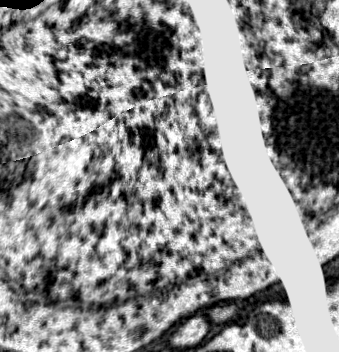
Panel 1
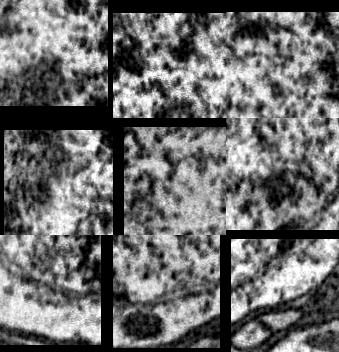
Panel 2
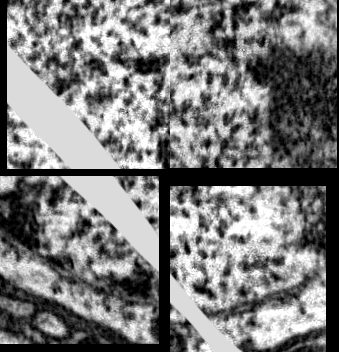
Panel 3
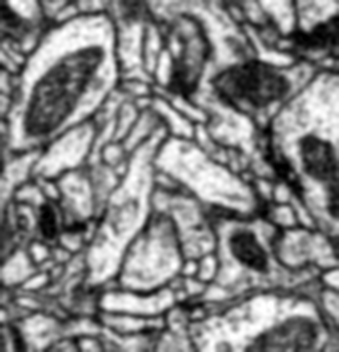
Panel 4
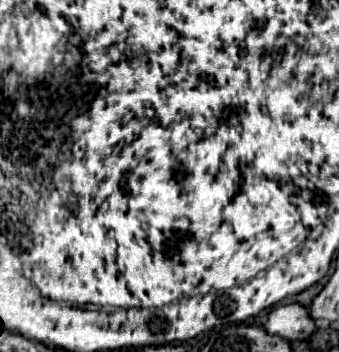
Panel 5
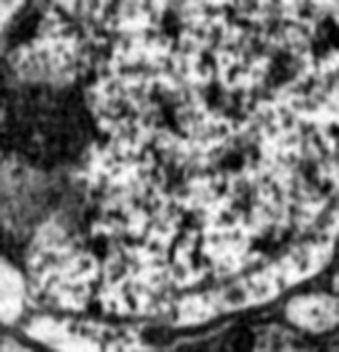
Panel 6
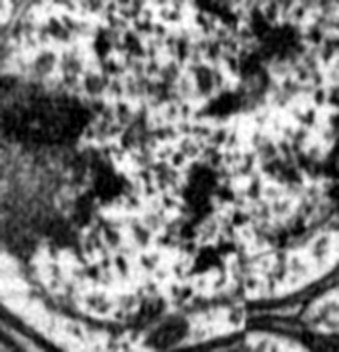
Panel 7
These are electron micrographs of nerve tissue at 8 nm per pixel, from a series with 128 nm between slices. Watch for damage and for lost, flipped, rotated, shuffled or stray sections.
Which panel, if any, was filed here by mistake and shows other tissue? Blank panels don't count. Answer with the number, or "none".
4

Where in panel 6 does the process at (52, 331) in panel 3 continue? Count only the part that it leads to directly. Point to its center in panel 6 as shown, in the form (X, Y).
(314, 314)

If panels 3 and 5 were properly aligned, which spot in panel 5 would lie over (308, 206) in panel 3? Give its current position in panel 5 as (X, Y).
(29, 211)

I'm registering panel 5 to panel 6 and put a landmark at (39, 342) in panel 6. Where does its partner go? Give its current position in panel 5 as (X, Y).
(46, 336)

